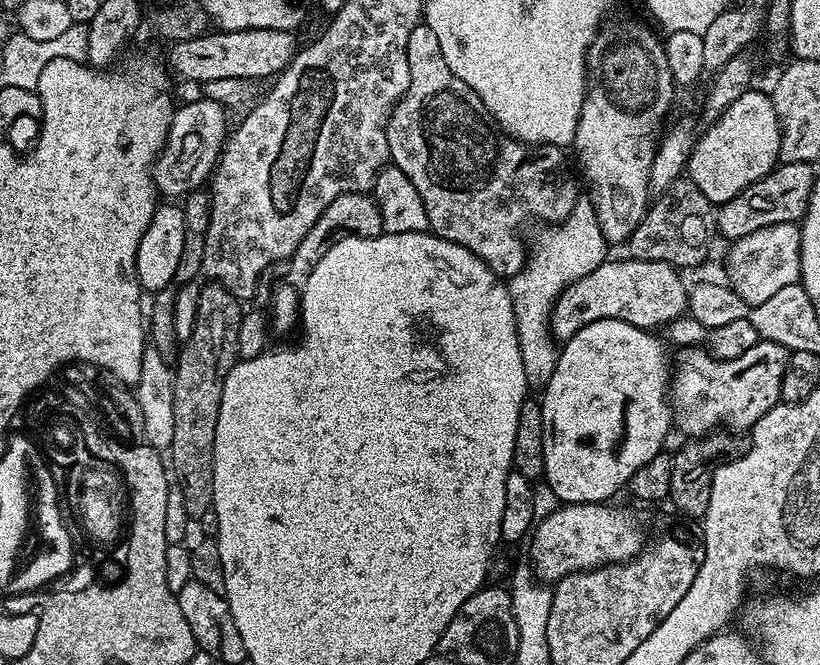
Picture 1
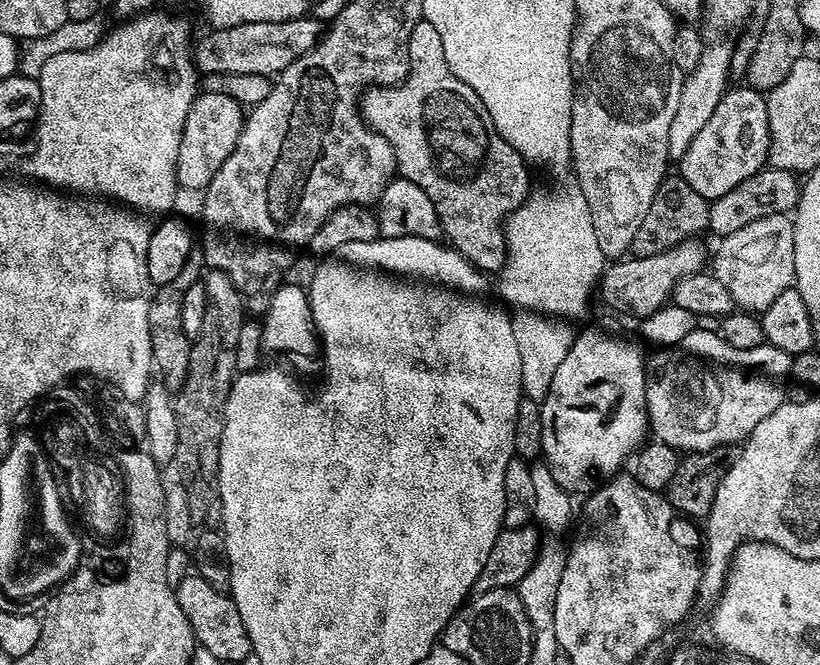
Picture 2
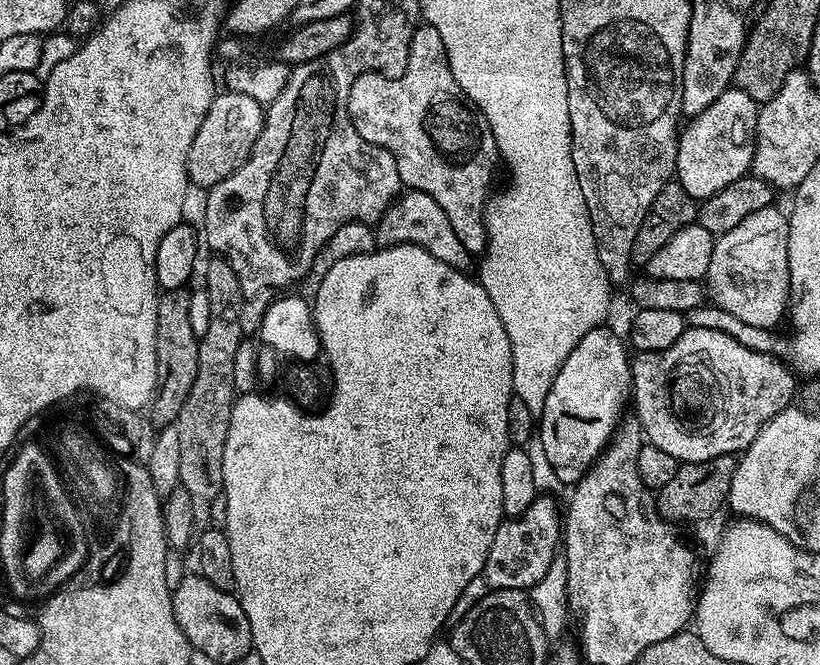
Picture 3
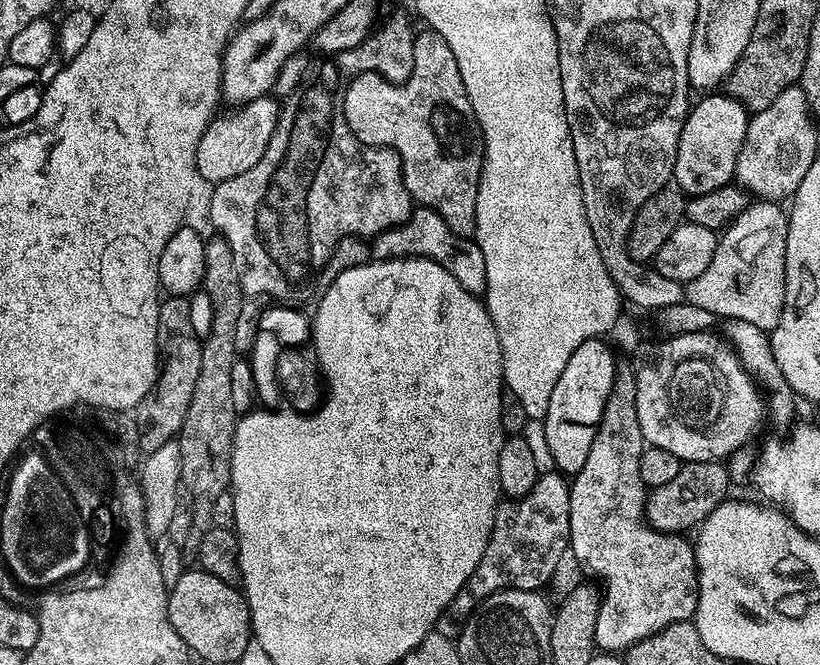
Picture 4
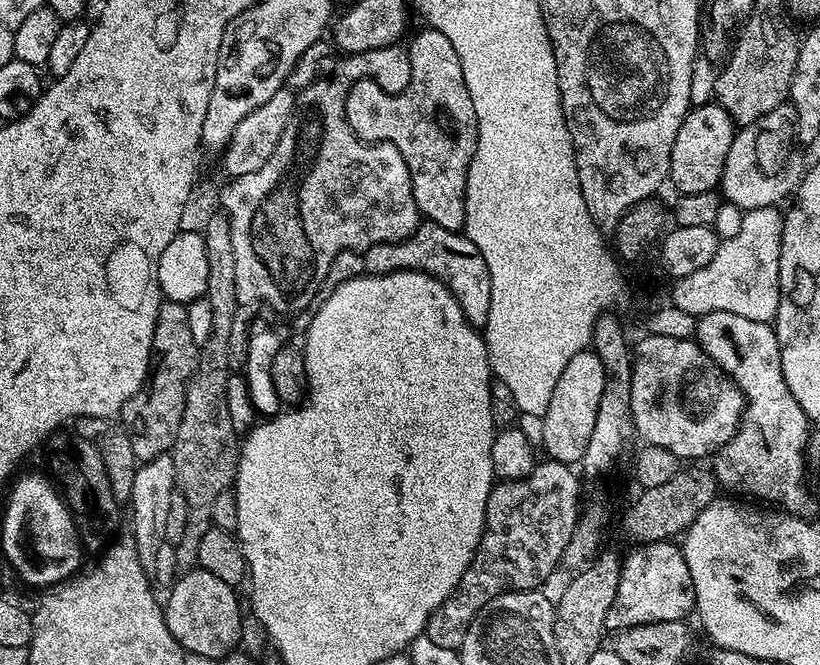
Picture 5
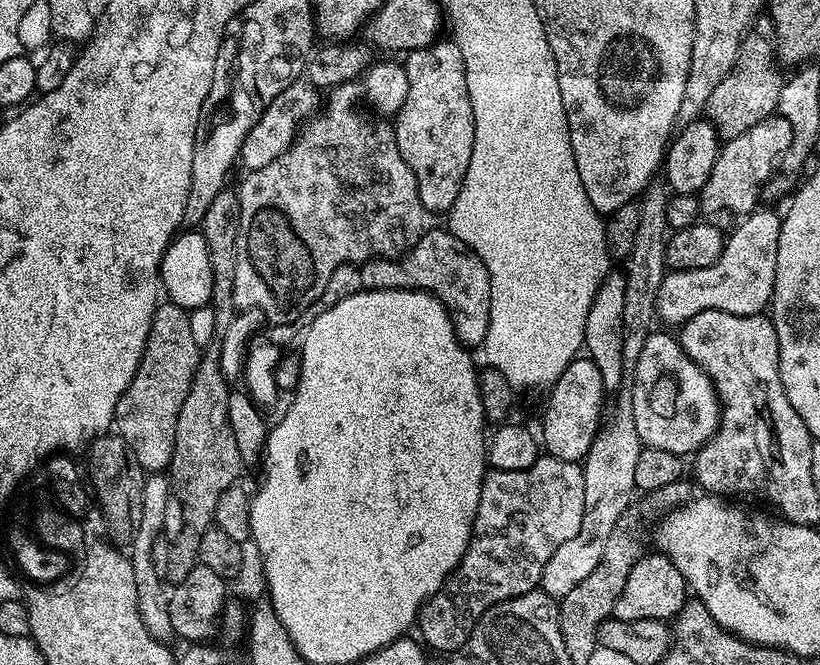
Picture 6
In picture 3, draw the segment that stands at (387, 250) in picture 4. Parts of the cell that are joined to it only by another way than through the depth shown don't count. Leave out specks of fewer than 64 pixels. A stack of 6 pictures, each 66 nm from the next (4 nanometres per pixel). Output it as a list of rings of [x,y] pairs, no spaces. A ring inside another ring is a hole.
[[[411,190],[401,191],[400,195],[392,201],[392,205],[380,215],[380,219],[375,221],[374,231],[375,243],[381,248],[399,244],[416,244],[452,268],[468,270],[471,269],[472,260],[474,264],[473,253],[468,252],[466,246],[462,246],[458,234],[454,234],[454,226],[450,226],[450,218],[446,218],[442,206],[438,206],[438,202],[430,198],[430,194]]]

